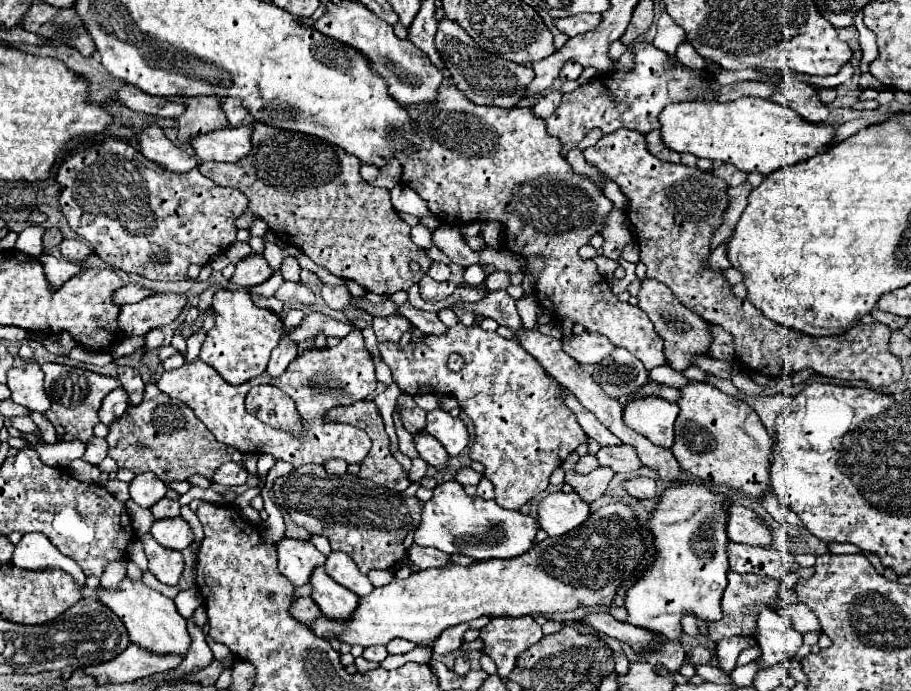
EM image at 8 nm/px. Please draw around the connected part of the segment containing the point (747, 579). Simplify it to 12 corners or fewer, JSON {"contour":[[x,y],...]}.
{"contour":[[728,573],[722,619],[706,639],[756,635],[762,609],[782,603],[780,581]]}

